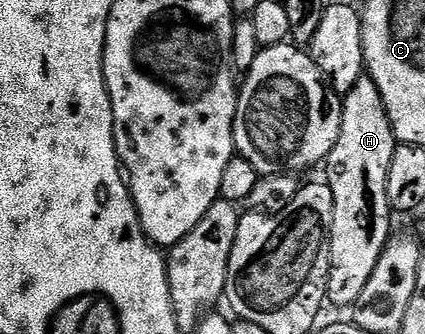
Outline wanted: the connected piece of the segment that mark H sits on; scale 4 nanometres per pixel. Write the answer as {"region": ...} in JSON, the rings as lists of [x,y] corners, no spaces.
{"region":[[[364,74],[342,97],[342,125],[340,138],[336,138],[336,146],[332,146],[330,155],[324,161],[326,168],[325,183],[329,184],[334,199],[334,217],[330,227],[330,273],[326,283],[326,298],[338,308],[357,305],[364,286],[372,278],[372,270],[376,270],[376,262],[380,262],[382,251],[386,249],[392,235],[390,216],[392,209],[388,202],[388,166],[392,162],[392,154],[396,147],[396,128],[392,123],[391,113],[386,111],[386,103],[382,100],[376,82],[369,74]]]}

